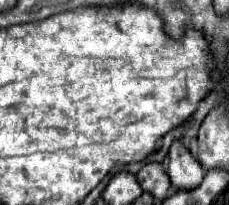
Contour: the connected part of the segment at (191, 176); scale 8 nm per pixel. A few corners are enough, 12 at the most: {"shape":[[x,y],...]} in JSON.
{"shape":[[174,141],[168,153],[172,189],[194,189],[204,177],[196,155]]}

